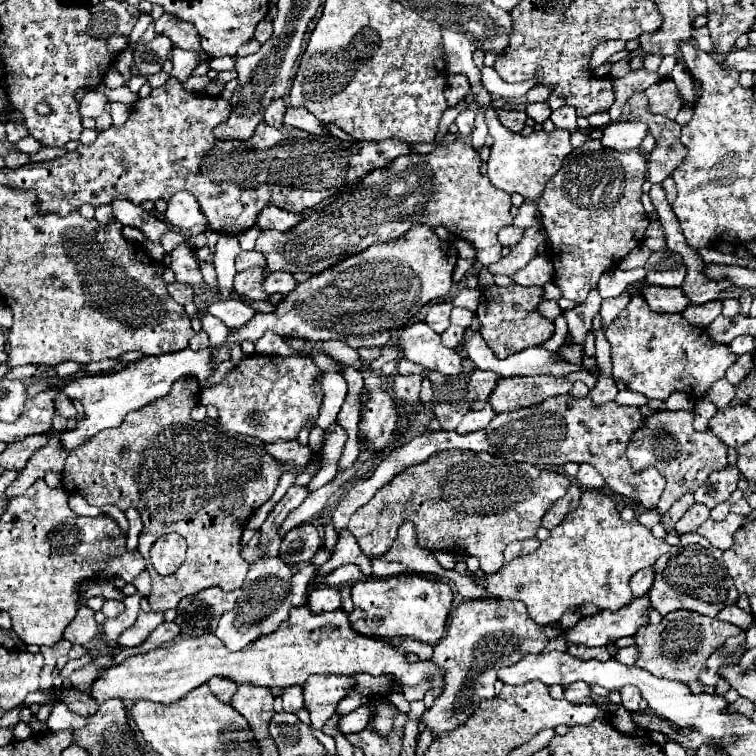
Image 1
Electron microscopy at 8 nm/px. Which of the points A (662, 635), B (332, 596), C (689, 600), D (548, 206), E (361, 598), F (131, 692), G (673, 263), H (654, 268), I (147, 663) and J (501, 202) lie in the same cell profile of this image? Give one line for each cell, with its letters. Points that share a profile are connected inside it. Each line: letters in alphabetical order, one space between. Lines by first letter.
A
B
C
D
E
F I
G H
J

